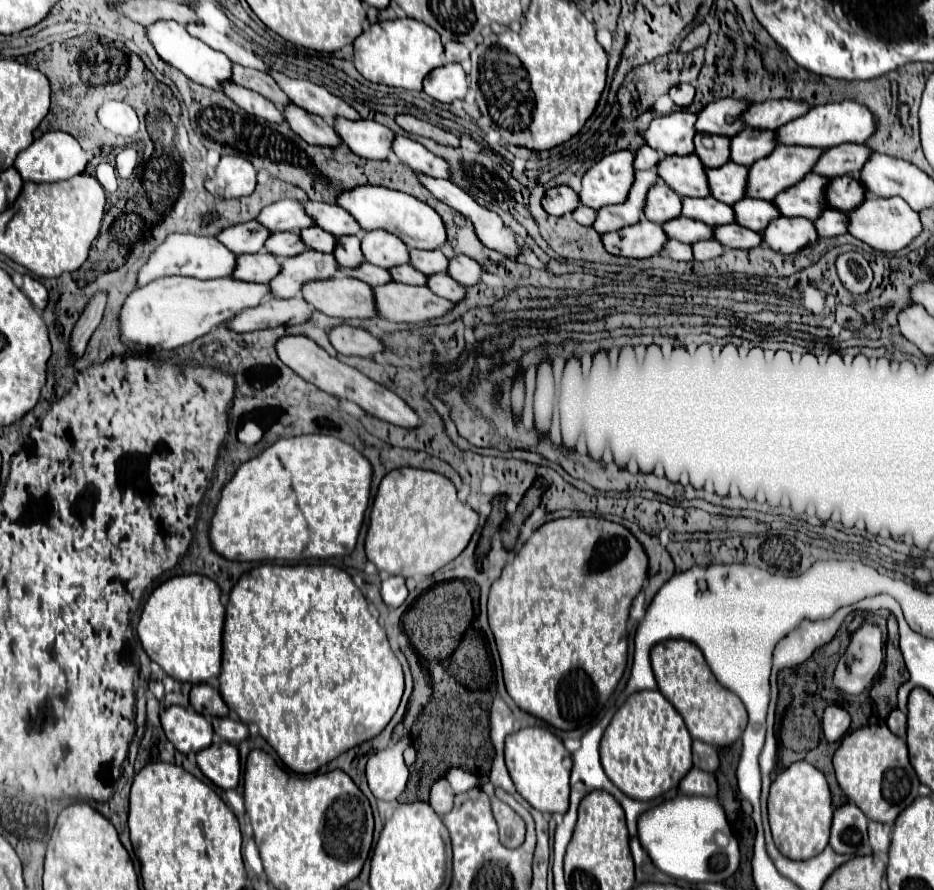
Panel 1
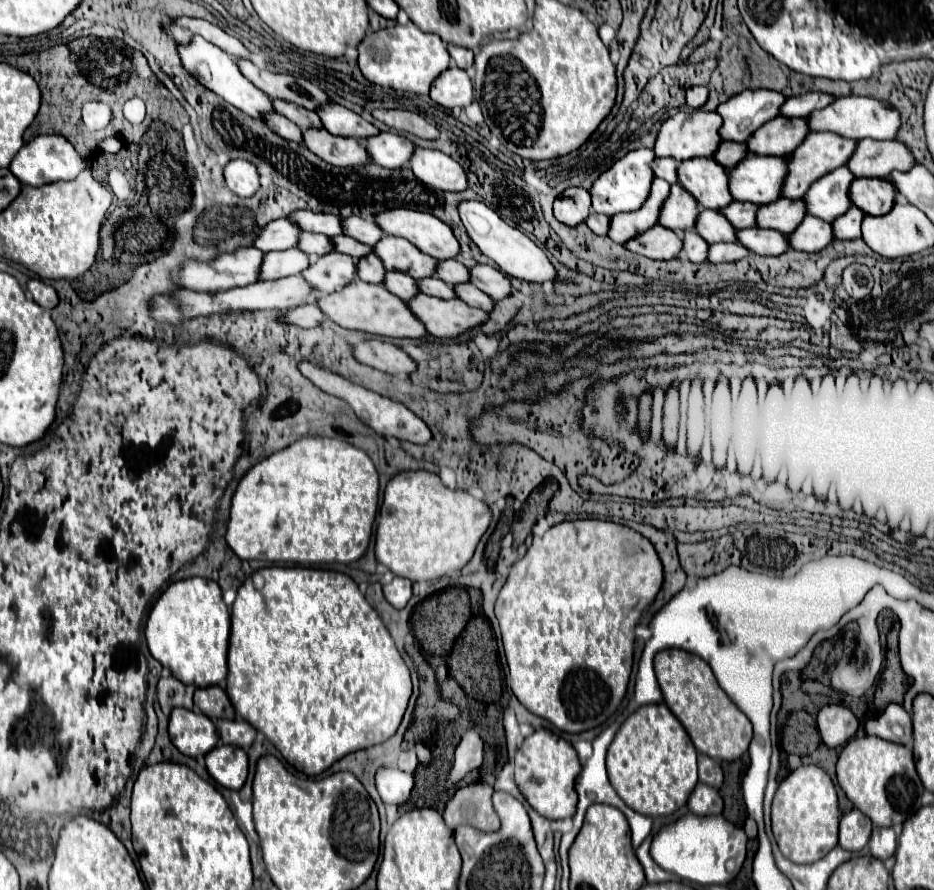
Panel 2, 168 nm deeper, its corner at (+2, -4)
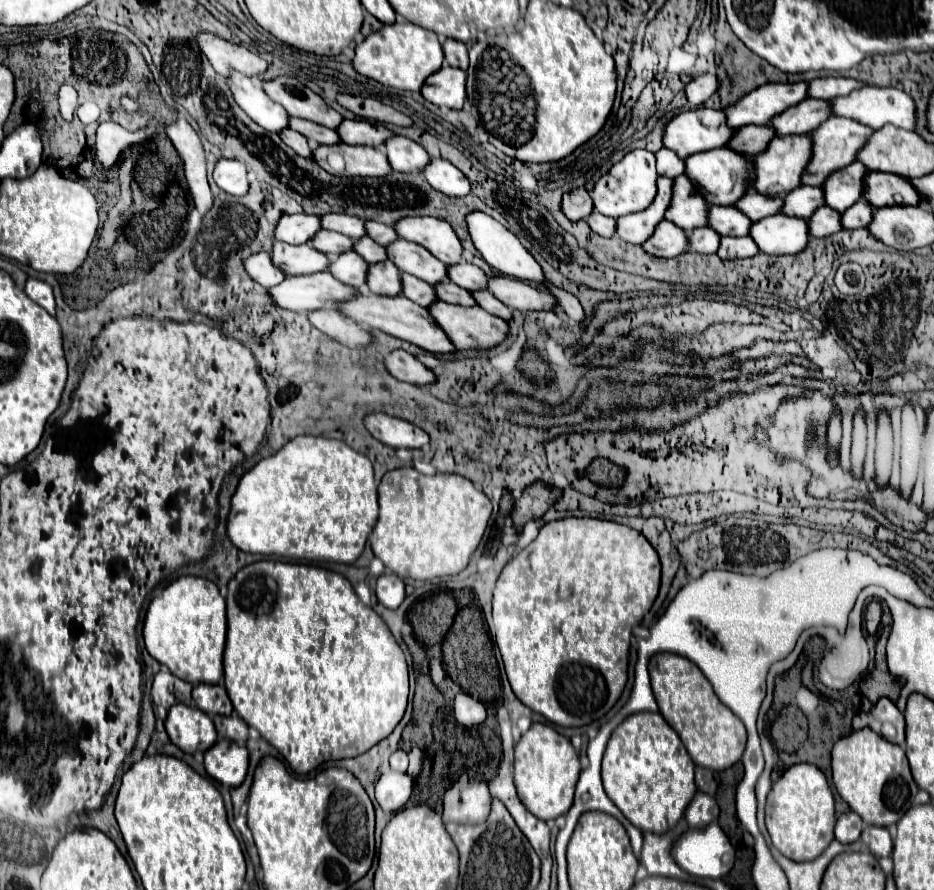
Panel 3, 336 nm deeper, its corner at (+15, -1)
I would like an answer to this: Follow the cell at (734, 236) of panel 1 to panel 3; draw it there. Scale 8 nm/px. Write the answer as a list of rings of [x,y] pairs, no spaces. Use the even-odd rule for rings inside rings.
[[[773,214],[751,228],[751,236],[765,254],[799,254],[809,242],[809,224],[805,218]]]

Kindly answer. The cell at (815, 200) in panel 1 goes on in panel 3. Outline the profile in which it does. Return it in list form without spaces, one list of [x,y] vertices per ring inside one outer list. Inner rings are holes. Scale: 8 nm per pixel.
[[[853,162],[841,172],[833,172],[833,176],[829,176],[829,180],[823,184],[827,206],[845,212],[859,202],[863,198],[863,180],[867,174],[869,168],[861,162]]]

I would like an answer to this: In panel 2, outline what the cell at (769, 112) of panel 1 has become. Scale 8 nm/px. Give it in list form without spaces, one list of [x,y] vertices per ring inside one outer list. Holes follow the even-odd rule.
[[[806,93],[806,95],[790,97],[780,107],[780,115],[786,115],[786,117],[808,117],[812,111],[826,107],[832,101],[834,101],[832,95],[822,95],[822,93]]]

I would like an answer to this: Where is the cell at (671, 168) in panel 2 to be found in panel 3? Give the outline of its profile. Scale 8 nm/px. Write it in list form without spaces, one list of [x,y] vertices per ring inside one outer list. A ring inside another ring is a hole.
[[[661,148],[657,154],[657,172],[659,176],[681,176],[685,174],[685,160],[681,160],[673,150]]]

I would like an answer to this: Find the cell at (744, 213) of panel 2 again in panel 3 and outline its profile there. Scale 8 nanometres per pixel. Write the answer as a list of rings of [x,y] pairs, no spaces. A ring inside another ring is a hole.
[[[749,192],[749,196],[743,196],[735,206],[741,208],[753,222],[757,222],[757,220],[763,220],[767,216],[781,212],[783,198],[765,196],[765,194],[759,194],[759,192]]]

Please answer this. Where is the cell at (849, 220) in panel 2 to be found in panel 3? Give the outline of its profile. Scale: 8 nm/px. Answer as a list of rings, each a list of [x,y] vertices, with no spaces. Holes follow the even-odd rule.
[[[859,200],[849,210],[843,212],[843,228],[863,228],[873,220],[875,208],[867,200]]]

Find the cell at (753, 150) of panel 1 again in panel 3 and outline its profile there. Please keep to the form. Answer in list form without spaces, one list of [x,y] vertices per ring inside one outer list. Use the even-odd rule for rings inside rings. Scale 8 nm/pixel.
[[[805,98],[801,104],[785,110],[781,116],[771,120],[777,134],[801,134],[817,130],[831,116],[831,100]]]

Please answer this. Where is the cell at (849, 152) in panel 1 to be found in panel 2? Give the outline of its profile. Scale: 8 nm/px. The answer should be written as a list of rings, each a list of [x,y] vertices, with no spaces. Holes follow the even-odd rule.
[[[896,139],[858,141],[846,167],[854,177],[886,177],[894,169],[912,167],[916,161],[910,151]]]

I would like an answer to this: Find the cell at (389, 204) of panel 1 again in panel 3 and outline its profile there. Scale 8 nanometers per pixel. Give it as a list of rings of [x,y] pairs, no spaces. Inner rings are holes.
[[[431,216],[403,218],[395,224],[395,228],[401,238],[421,244],[447,266],[453,266],[461,260],[463,254],[461,240],[457,238],[455,230],[441,218]]]

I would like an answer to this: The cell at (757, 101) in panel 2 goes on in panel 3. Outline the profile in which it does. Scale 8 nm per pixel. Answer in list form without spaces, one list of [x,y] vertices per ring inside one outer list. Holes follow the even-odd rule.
[[[809,82],[797,84],[767,84],[759,86],[743,96],[733,108],[727,108],[727,120],[731,128],[747,124],[769,124],[775,116],[787,108],[805,100]]]

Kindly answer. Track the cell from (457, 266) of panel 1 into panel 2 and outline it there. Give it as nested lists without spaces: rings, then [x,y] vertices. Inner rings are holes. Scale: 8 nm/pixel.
[[[490,265],[470,267],[470,283],[474,283],[480,291],[490,295],[494,301],[510,295],[510,291],[512,291],[506,275],[500,269],[490,267]]]

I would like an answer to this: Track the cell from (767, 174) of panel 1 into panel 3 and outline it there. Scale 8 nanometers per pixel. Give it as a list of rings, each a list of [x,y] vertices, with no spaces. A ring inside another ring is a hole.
[[[831,116],[825,124],[821,124],[821,128],[817,128],[817,132],[811,134],[813,136],[813,160],[809,162],[809,168],[805,170],[803,184],[823,186],[825,180],[833,172],[837,172],[837,170],[841,170],[857,160],[859,150],[867,144],[871,134],[873,134],[873,128],[859,124],[857,120],[849,120],[843,116]]]

